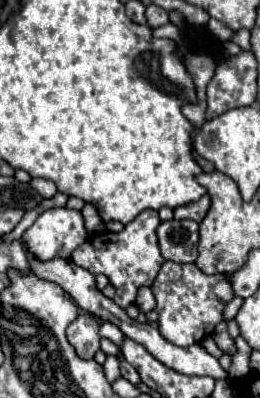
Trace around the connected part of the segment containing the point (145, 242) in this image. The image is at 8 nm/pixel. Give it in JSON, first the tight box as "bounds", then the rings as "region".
{"bounds":[70,210,164,308],"region":[[[144,210],[132,222],[128,222],[122,232],[102,232],[88,238],[72,252],[70,258],[74,264],[86,268],[92,274],[104,274],[116,290],[114,302],[120,308],[128,308],[130,304],[136,302],[138,288],[152,286],[158,270],[164,264],[158,246],[158,234],[156,234],[160,222],[162,220],[156,210]]]}

